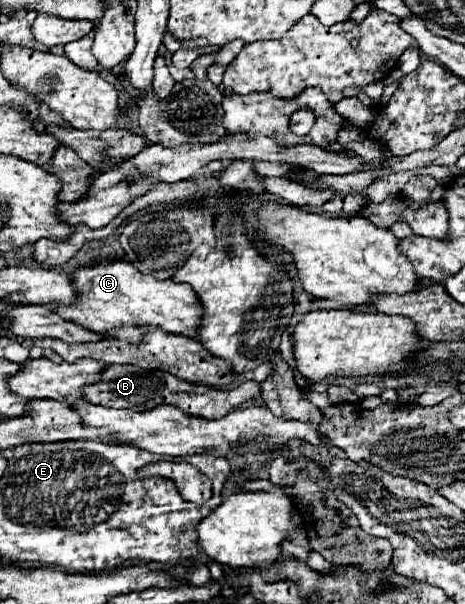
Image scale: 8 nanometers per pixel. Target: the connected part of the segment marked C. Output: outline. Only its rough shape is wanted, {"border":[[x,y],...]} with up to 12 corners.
{"border":[[122,259],[76,267],[60,317],[140,341],[196,337],[198,297]]}

